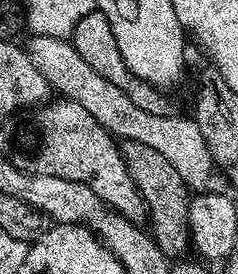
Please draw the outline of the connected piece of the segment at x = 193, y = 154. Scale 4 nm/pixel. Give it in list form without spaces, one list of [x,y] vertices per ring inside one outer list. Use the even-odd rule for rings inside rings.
[[[33,36],[30,41],[27,44],[29,56],[45,75],[45,80],[54,93],[61,92],[57,94],[64,99],[79,102],[79,106],[83,106],[83,110],[87,110],[87,114],[91,114],[95,122],[109,129],[114,137],[143,142],[143,146],[151,146],[151,150],[163,154],[163,158],[167,158],[167,162],[171,162],[171,166],[179,170],[179,178],[183,178],[183,182],[191,190],[205,190],[210,187],[209,179],[215,173],[215,165],[203,140],[202,131],[193,118],[188,115],[147,114],[147,110],[135,106],[135,102],[131,102],[131,98],[127,98],[127,94],[123,94],[123,90],[119,90],[115,82],[107,82],[107,78],[103,78],[99,70],[91,70],[91,66],[83,62],[83,58],[68,39]]]

